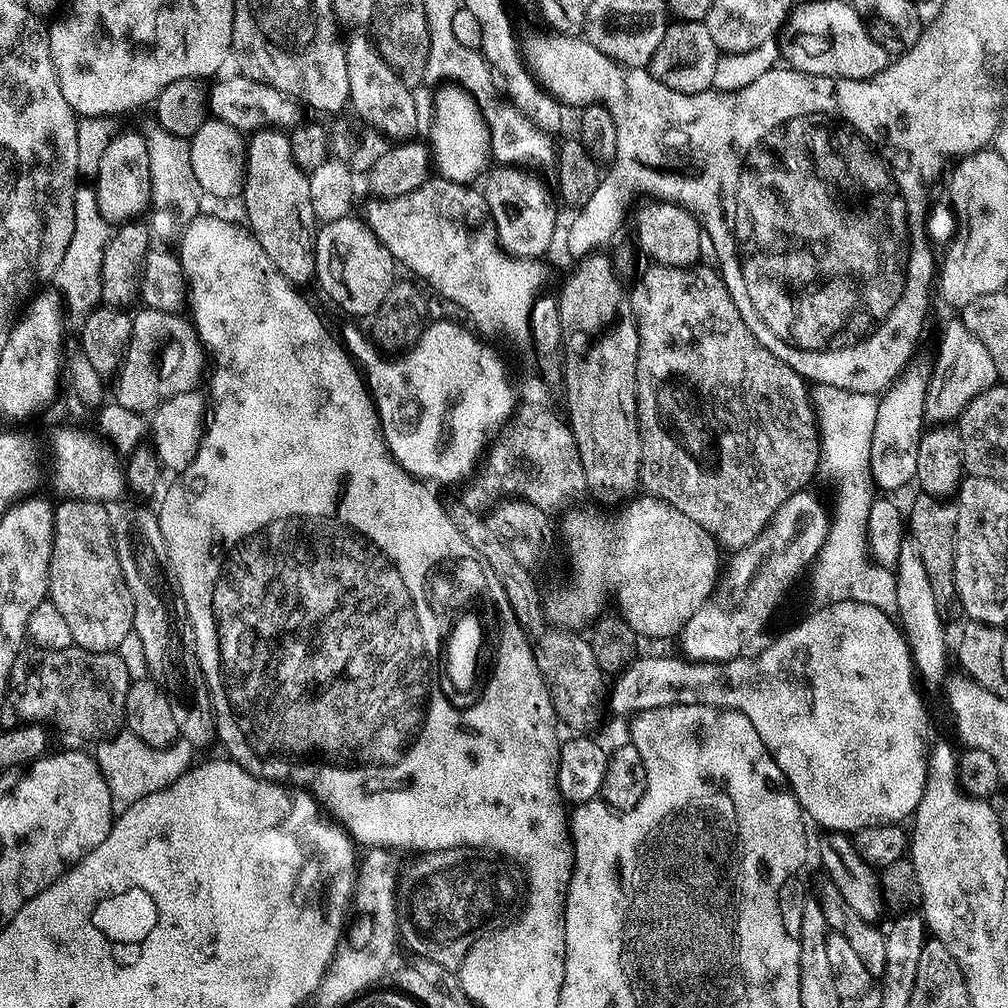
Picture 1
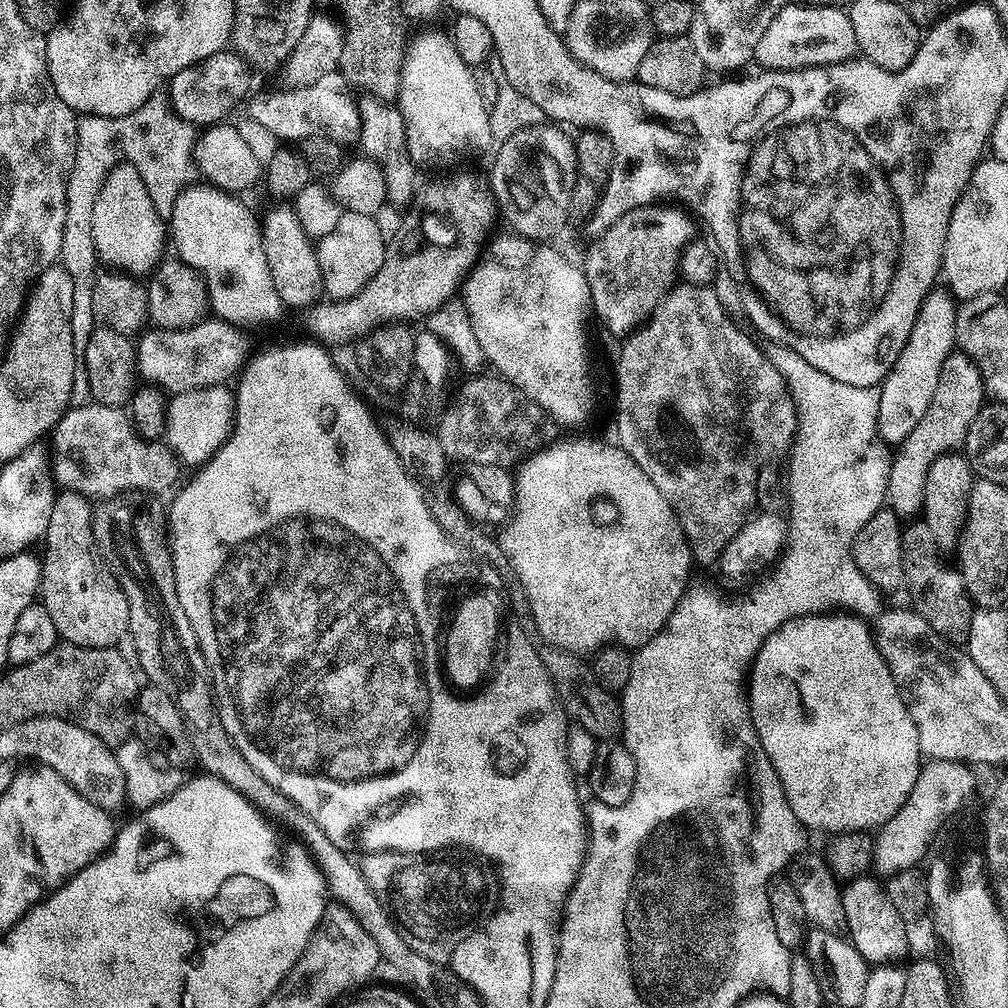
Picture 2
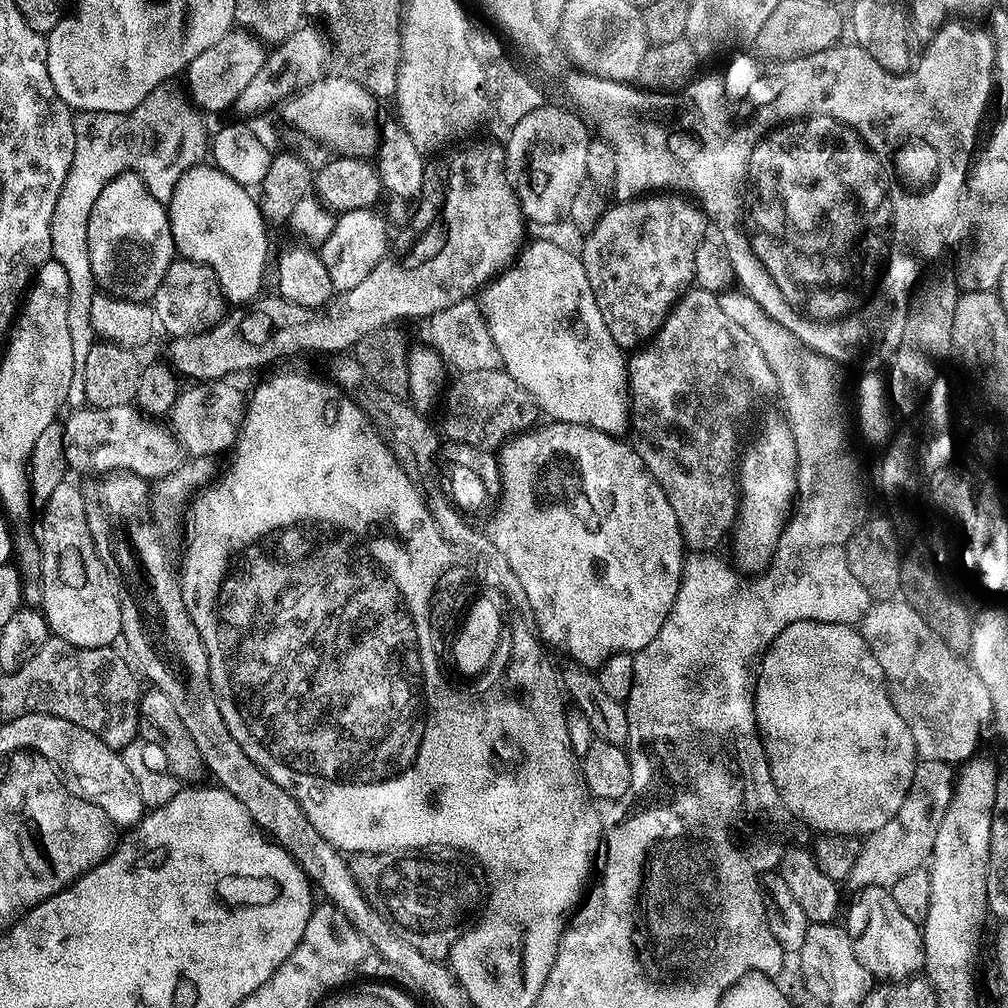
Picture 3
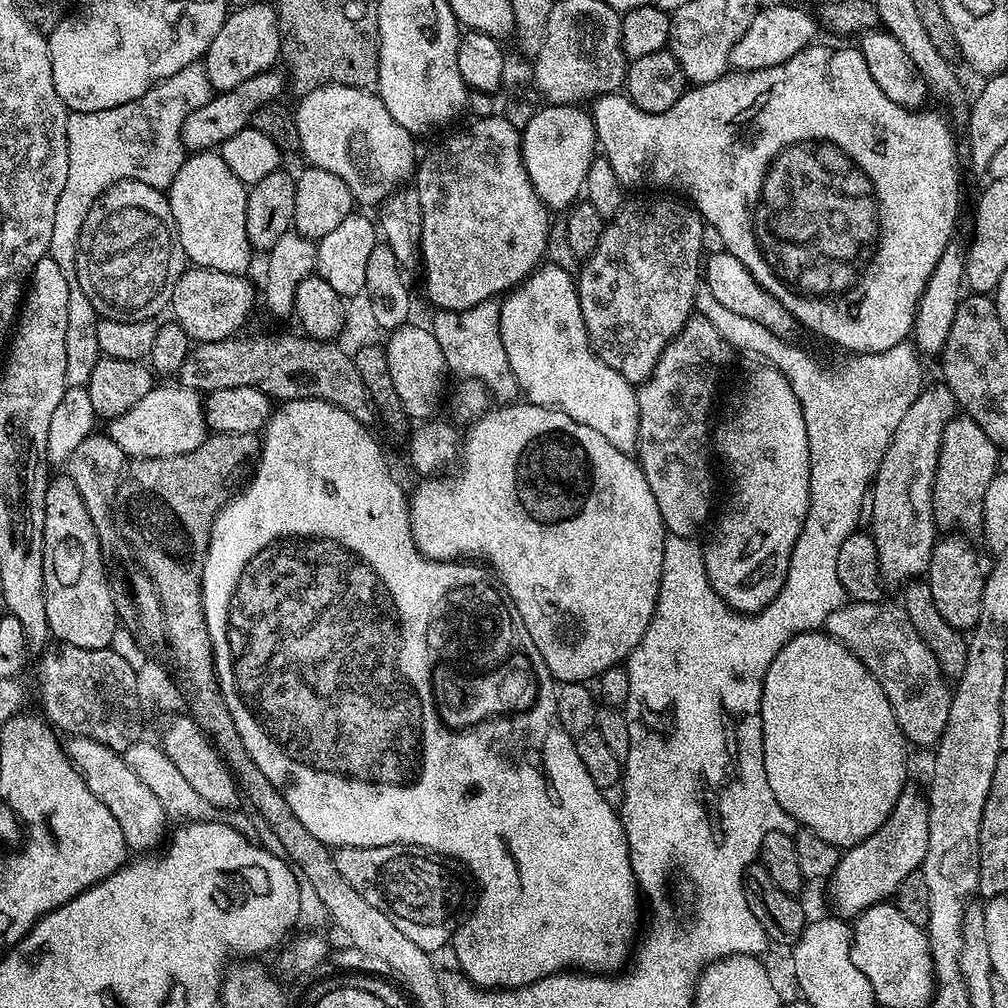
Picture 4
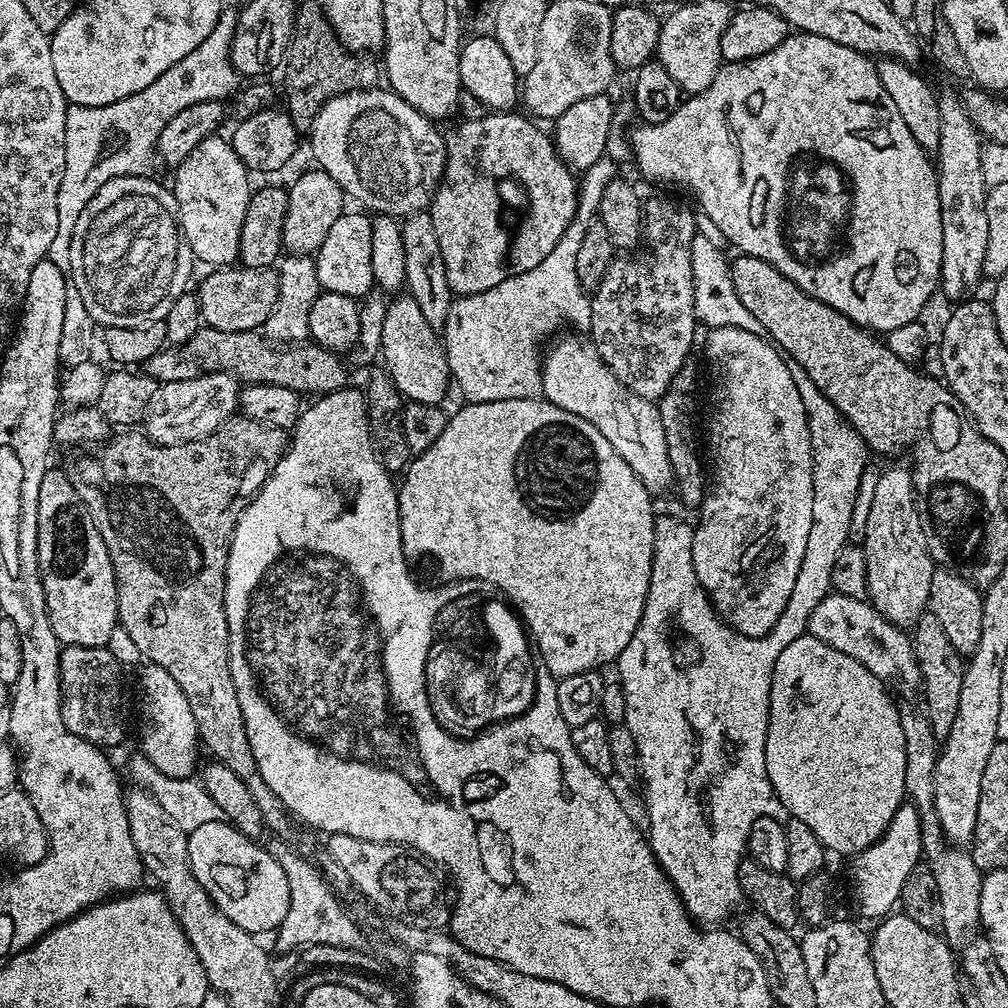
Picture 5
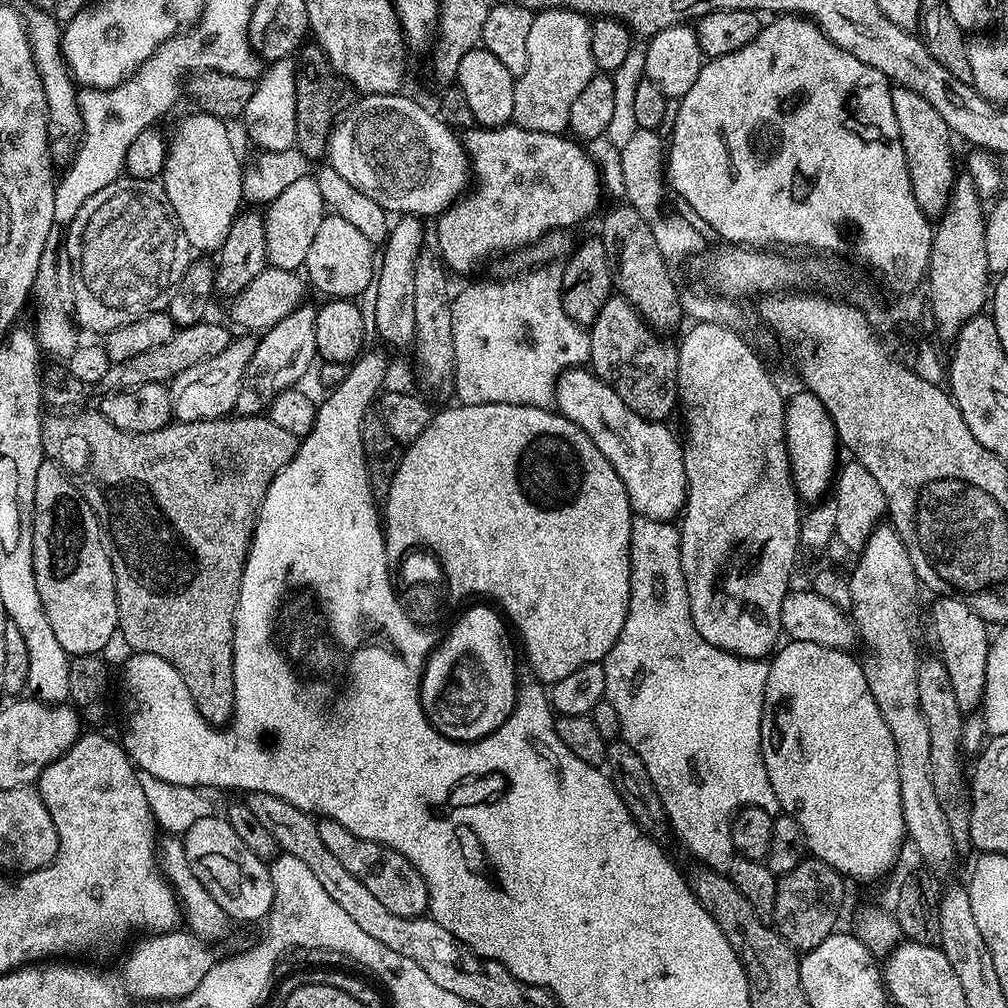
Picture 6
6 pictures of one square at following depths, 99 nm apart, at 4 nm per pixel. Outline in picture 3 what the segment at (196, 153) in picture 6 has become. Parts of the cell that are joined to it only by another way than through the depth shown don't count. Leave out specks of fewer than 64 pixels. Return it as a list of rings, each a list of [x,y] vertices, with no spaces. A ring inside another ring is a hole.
[[[197,166],[186,170],[168,201],[168,221],[172,227],[172,237],[177,253],[185,260],[202,264],[213,271],[227,301],[244,304],[255,301],[261,295],[260,279],[264,276],[264,267],[268,264],[268,232],[266,221],[260,213],[259,203],[247,187],[228,177],[215,166]]]

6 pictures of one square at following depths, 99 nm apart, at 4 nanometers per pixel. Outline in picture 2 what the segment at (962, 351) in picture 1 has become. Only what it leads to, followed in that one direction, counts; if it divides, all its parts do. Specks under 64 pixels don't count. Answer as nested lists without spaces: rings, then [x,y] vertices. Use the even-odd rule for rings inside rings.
[[[953,350],[942,364],[938,386],[922,420],[897,449],[896,461],[888,469],[887,507],[901,518],[912,518],[924,507],[924,483],[930,462],[943,452],[959,449],[970,430],[970,422],[986,403],[982,374],[967,353]],[[916,512],[916,513],[915,513]],[[908,516],[908,517],[907,517]]]

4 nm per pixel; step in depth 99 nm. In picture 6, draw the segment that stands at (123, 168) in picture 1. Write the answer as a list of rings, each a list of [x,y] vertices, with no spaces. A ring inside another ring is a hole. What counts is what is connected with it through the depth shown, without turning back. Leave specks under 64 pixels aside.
[[[132,176],[102,186],[98,194],[86,198],[72,223],[67,225],[68,256],[74,265],[78,286],[74,290],[76,322],[81,329],[107,334],[118,326],[126,326],[151,312],[165,311],[170,294],[182,282],[194,252],[188,242],[188,234],[176,217],[174,206],[159,179],[136,180]]]

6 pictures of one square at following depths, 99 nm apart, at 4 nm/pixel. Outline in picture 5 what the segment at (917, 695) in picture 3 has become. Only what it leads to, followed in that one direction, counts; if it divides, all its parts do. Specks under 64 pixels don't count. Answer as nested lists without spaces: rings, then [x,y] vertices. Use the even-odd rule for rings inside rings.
[[[832,592],[822,598],[818,606],[814,606],[814,612],[808,618],[806,632],[807,635],[826,642],[826,646],[834,646],[834,650],[850,654],[850,658],[862,662],[862,666],[866,666],[870,674],[882,681],[897,680],[904,688],[921,687],[920,671],[909,633],[889,622],[867,599]]]

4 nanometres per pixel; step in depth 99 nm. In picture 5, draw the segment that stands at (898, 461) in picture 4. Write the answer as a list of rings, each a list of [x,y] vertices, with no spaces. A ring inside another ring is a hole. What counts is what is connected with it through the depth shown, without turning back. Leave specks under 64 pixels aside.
[[[904,465],[882,470],[868,500],[864,540],[860,542],[865,558],[866,596],[889,622],[908,630],[928,607],[931,578],[936,569],[915,499],[911,469]]]

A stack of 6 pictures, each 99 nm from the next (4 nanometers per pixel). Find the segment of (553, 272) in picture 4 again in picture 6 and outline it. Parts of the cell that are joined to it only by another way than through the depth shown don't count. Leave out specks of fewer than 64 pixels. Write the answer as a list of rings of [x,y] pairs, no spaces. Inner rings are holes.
[[[584,366],[568,368],[560,373],[556,383],[555,407],[561,416],[574,422],[582,430],[586,430],[586,434],[592,439],[594,446],[598,446],[598,450],[602,450],[602,454],[606,454],[606,458],[610,462],[610,466],[614,466],[618,478],[622,478],[622,486],[626,486],[630,506],[637,517],[657,522],[672,522],[683,513],[688,499],[684,450],[681,441],[679,439],[676,441],[675,434],[667,428],[669,426],[667,423],[647,420],[634,414],[634,410],[630,410],[630,406],[626,406],[626,402],[622,402],[622,398],[618,398],[618,394],[614,394],[614,390],[609,384],[602,382],[595,372]]]

